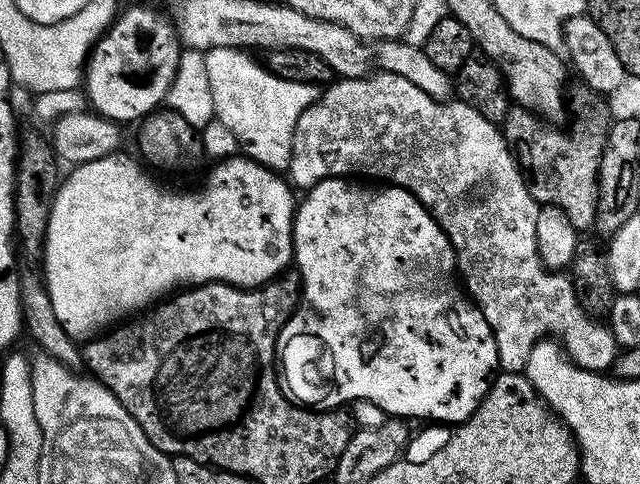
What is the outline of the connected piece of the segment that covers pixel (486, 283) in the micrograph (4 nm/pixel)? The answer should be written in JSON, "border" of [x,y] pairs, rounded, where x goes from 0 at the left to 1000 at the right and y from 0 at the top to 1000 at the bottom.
{"border":[[[584,149],[570,161],[528,159],[467,240],[448,343],[450,374],[464,388],[481,388],[508,368],[563,364],[627,384],[669,430],[686,426],[686,452],[695,455],[689,465],[692,479],[711,492],[708,519],[714,525],[719,581],[720,574],[727,581],[731,614],[752,638],[773,694],[777,754],[784,767],[819,767],[833,713],[859,694],[875,700],[895,750],[914,764],[950,767],[964,742],[967,717],[961,694],[944,663],[930,661],[908,632],[894,572],[883,562],[859,562],[845,541],[836,488],[842,419],[830,405],[788,275],[728,211],[675,202],[661,182],[648,182],[642,165],[600,149]]]}

